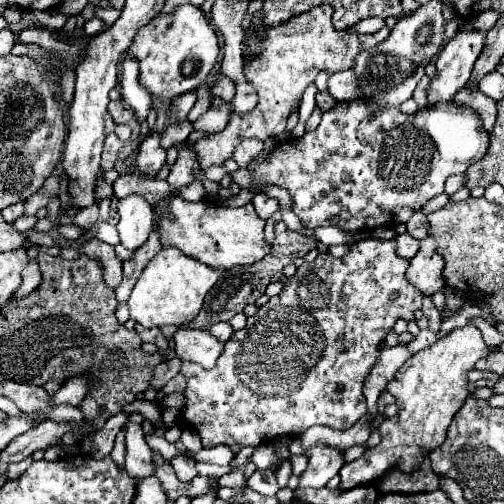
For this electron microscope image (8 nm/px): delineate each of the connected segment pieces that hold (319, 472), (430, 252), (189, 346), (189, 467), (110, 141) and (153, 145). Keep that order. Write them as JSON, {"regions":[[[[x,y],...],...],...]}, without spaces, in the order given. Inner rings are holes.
{"regions":[[[[315,446],[309,450],[309,466],[299,476],[299,488],[305,492],[307,488],[323,488],[327,480],[331,480],[335,474],[339,474],[343,466],[343,452],[327,446]]],[[[427,234],[419,240],[419,252],[411,260],[411,266],[407,268],[409,282],[417,286],[423,294],[433,294],[437,290],[443,290],[445,282],[441,276],[441,270],[445,266],[443,256],[437,252],[435,238]]],[[[179,328],[173,336],[173,348],[177,350],[175,354],[181,360],[197,362],[209,370],[215,366],[225,344],[221,340],[217,340],[209,330]]],[[[175,456],[171,460],[171,466],[175,468],[175,474],[181,482],[191,482],[197,476],[197,468],[195,468],[195,460],[193,458],[185,458],[185,456]]],[[[111,134],[109,138],[105,138],[105,148],[103,148],[103,158],[101,158],[101,168],[103,170],[115,168],[115,164],[119,162],[119,150],[123,146],[125,146],[125,142],[121,142],[117,138],[117,134]]],[[[161,132],[147,136],[137,154],[137,168],[147,174],[157,174],[167,164],[167,150],[161,146]]]]}

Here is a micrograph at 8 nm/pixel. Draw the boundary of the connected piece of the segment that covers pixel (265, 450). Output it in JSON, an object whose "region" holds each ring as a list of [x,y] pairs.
{"region":[[[261,444],[256,447],[251,460],[256,465],[257,469],[270,468],[276,459],[276,454],[271,444]]]}

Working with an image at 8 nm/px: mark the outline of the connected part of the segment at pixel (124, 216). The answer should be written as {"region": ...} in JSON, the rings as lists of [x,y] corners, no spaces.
{"region":[[[131,194],[119,202],[117,212],[121,216],[117,222],[121,244],[129,250],[137,250],[153,230],[151,204],[141,194]]]}

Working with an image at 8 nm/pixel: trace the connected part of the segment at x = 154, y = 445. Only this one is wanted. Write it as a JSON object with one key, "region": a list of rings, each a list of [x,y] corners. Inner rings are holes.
{"region":[[[154,434],[145,436],[146,442],[153,451],[159,452],[162,457],[170,461],[177,453],[175,444],[169,443],[164,437],[158,437]]]}

